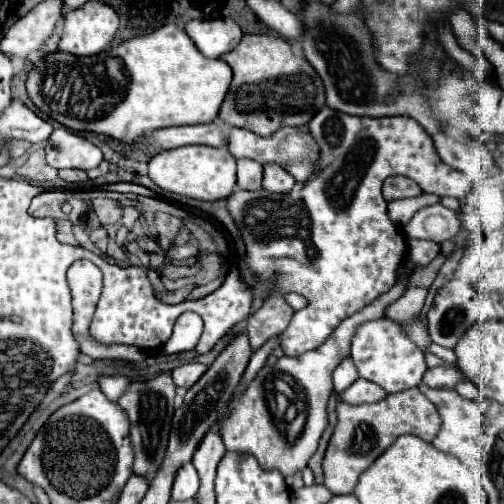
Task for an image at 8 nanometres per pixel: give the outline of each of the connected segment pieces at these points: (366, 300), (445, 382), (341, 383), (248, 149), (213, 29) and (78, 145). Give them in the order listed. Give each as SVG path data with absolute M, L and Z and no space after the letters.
M324 106L310 120L310 134L320 144L322 160L320 170L308 182L298 182L290 194L272 194L266 190L236 190L228 198L230 214L238 222L242 238L246 242L248 268L252 268L256 276L274 276L274 288L280 288L282 292L302 292L308 298L308 306L294 312L288 328L280 334L280 348L286 356L300 356L308 350L318 348L342 320L350 318L350 314L356 314L358 310L362 310L362 306L368 306L396 284L398 264L406 256L406 238L402 230L398 230L386 216L382 182L388 176L404 174L422 184L424 192L436 196L452 196L460 202L466 198L462 196L466 194L462 192L462 184L468 184L462 172L442 164L442 160L436 156L438 152L434 150L430 134L414 118L358 118Z
M430 368L424 374L424 384L430 388L454 388L460 380L458 368Z
M348 356L340 362L340 366L334 370L334 390L340 394L344 388L350 386L350 382L358 380L358 370L354 370L354 360Z
M230 128L228 130L228 150L234 158L250 158L262 166L278 160L278 144L288 136L288 128L274 132L268 138L252 134L250 130Z
M190 20L184 26L184 32L192 38L196 48L206 58L220 58L222 54L234 50L242 38L240 26L226 20Z
M56 128L46 142L46 160L52 168L80 168L90 170L102 162L102 150L86 138L70 132L68 128Z

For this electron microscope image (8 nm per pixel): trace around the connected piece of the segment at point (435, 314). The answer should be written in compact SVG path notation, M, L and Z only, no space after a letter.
M452 278L448 280L434 296L434 304L428 310L428 330L430 330L430 338L432 342L440 344L440 346L448 346L454 348L458 344L458 340L470 330L470 326L474 326L476 322L482 320L496 320L496 310L494 310L494 300L484 294L484 292L476 292L472 284L460 280L460 278Z

